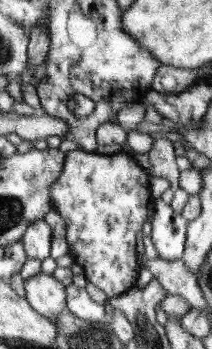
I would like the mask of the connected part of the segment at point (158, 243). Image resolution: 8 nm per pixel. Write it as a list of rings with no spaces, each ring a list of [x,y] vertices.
[[[161,197],[154,201],[154,213],[150,220],[153,245],[159,258],[179,260],[185,249],[188,221],[173,211],[169,204],[165,204]]]

